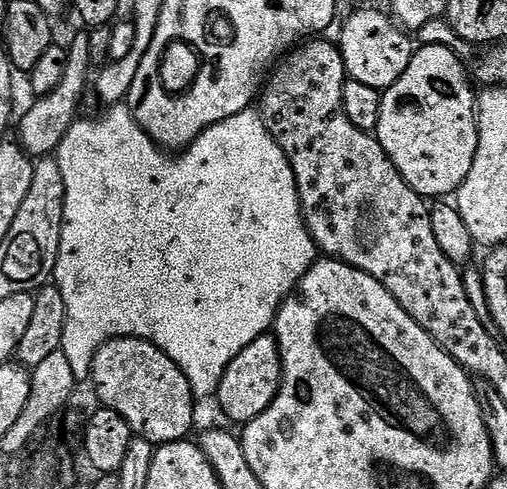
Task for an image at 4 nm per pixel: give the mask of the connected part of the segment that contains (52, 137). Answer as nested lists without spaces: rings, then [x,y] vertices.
[[[85,29],[77,32],[69,44],[66,52],[63,79],[51,92],[42,94],[35,99],[35,103],[26,111],[19,125],[19,143],[29,156],[38,158],[50,156],[57,150],[63,135],[77,119],[76,111],[87,85],[87,71],[92,62],[90,39],[92,34]]]

